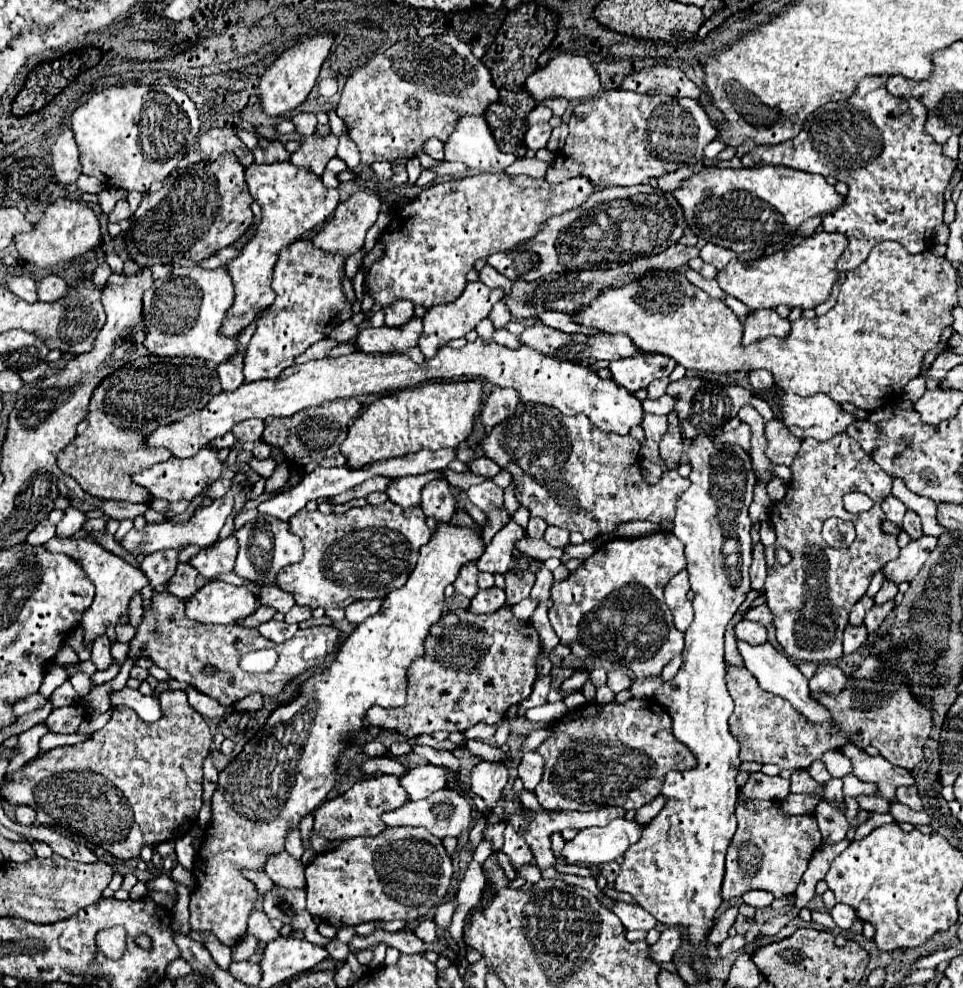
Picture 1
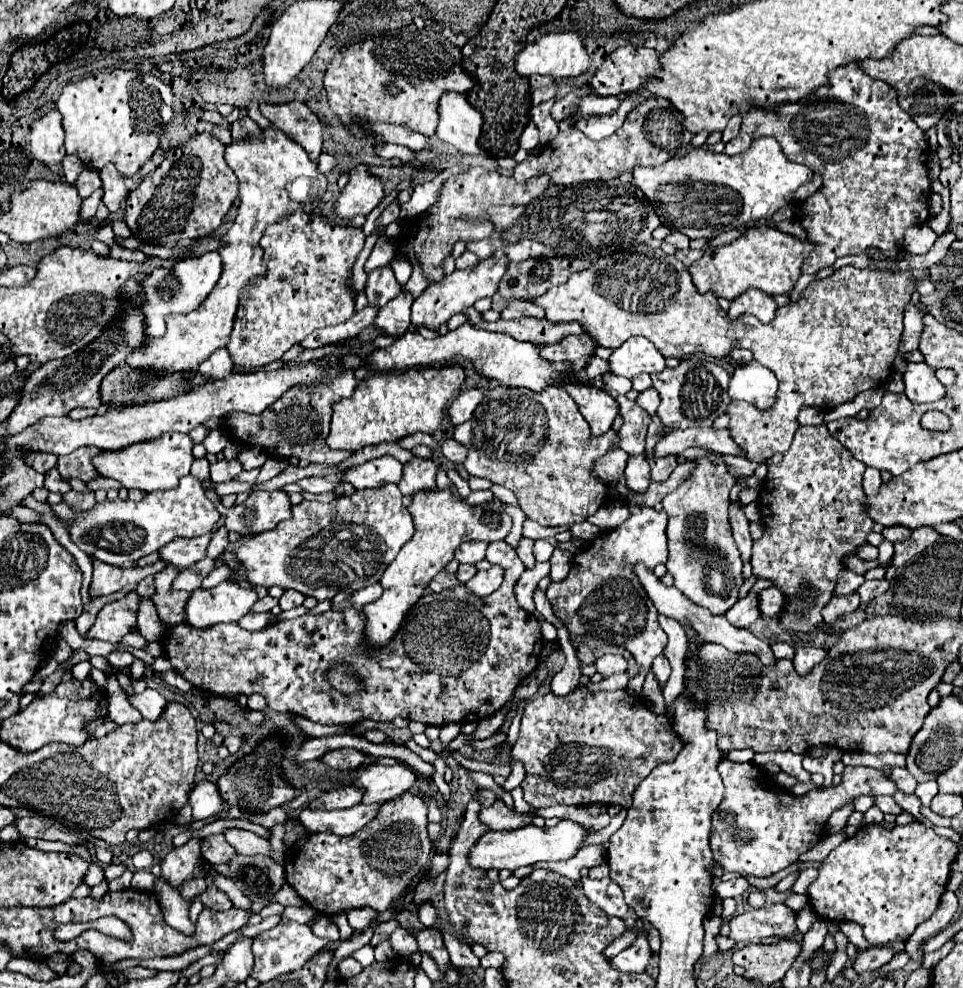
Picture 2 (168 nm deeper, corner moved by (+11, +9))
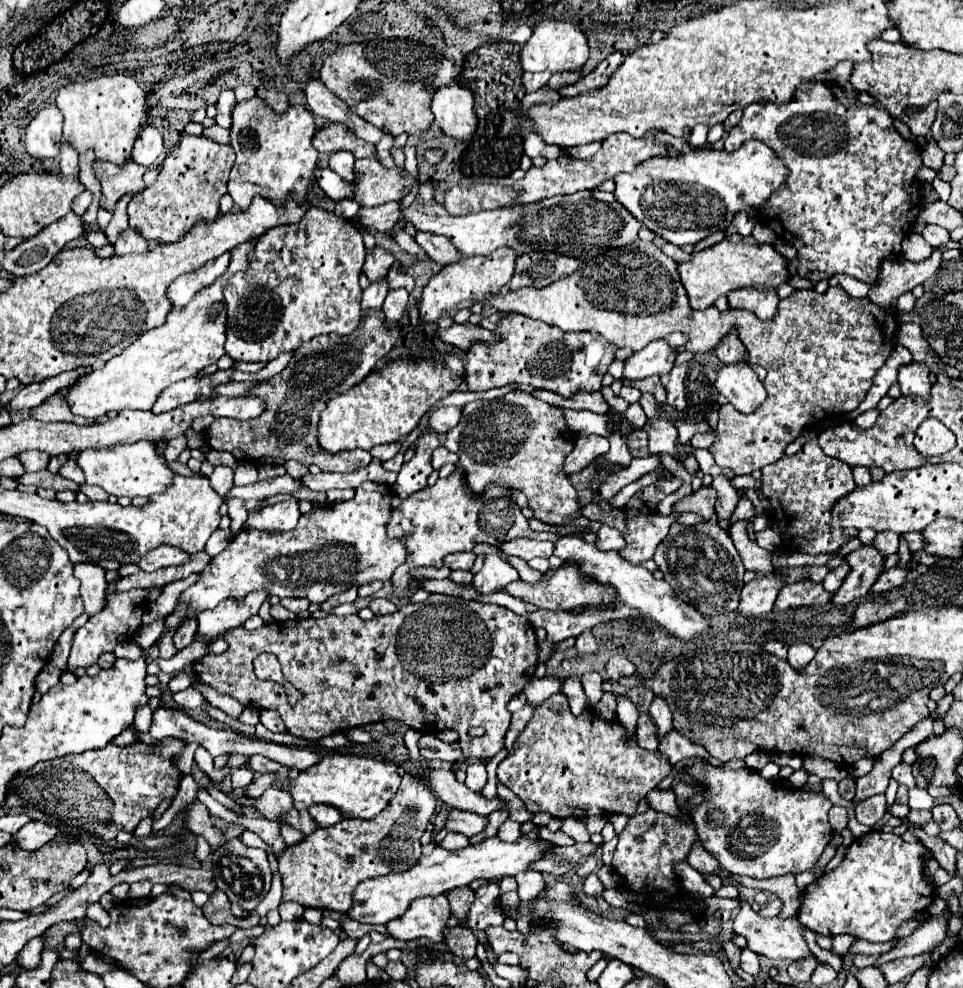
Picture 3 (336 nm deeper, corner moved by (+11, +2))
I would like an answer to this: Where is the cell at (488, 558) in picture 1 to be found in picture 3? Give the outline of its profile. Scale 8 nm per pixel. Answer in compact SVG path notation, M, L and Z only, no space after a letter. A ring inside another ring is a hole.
M462 551L462 553L452 553L444 557L444 565L450 569L472 569L476 555L472 551Z

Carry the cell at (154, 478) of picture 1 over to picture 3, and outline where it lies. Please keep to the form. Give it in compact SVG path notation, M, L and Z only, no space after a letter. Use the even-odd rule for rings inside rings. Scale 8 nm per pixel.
M152 441L114 445L100 451L82 451L76 455L76 461L84 471L88 485L98 485L108 495L116 497L150 497L154 493L164 493L164 489L168 489L168 485L174 481L174 471L168 467L168 461L162 453L158 453L156 443Z

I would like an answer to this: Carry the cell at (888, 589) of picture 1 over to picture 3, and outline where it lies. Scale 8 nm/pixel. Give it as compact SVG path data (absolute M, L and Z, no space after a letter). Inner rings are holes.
M884 531L884 533L878 533L876 539L874 539L874 545L878 545L878 549L882 549L888 555L894 555L898 553L898 541L900 537L896 533L890 533L890 531Z

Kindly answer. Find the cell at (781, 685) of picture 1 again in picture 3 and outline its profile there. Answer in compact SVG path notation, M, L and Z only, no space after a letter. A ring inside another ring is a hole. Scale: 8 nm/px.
M566 535L560 537L556 541L556 549L554 555L558 555L560 559L574 559L582 565L582 573L588 573L600 581L606 583L610 587L616 589L618 601L622 605L628 605L632 609L642 611L642 617L658 623L662 629L666 629L668 633L672 633L674 637L678 637L680 641L694 641L700 635L708 635L712 633L712 623L698 613L692 605L684 603L666 581L658 581L654 579L654 575L638 565L630 565L626 559L622 559L616 551L598 551L596 545L590 545L586 541L582 541L578 535Z

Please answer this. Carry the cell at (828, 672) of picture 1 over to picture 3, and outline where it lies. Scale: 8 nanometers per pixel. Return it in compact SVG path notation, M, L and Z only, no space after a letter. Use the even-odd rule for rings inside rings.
M792 643L788 647L788 663L794 669L804 669L816 655L816 649L808 643Z

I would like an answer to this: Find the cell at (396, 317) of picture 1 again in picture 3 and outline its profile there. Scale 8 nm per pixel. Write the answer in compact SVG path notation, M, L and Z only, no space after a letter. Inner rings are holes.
M376 245L374 251L366 255L364 273L370 279L370 283L376 283L376 281L380 281L380 279L384 279L388 275L392 263L394 263L394 255Z

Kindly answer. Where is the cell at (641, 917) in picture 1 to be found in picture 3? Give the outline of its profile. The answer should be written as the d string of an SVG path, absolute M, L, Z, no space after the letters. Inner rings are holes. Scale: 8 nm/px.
M590 873L590 875L586 877L586 881L584 881L584 893L590 895L590 897L594 897L594 899L602 897L602 893L604 893L604 885L602 885L602 881L598 879L596 873Z

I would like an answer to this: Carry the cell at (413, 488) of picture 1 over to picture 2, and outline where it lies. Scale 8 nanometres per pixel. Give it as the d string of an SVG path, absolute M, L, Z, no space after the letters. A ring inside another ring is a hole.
M394 456L368 460L366 464L360 464L342 472L342 480L352 484L356 490L384 486L388 482L398 484L398 478L402 478L402 464Z

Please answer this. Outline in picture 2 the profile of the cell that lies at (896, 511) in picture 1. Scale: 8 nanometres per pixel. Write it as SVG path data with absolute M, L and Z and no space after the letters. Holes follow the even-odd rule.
M866 468L864 478L862 478L862 486L864 486L864 494L878 494L878 486L882 486L880 472L876 468Z

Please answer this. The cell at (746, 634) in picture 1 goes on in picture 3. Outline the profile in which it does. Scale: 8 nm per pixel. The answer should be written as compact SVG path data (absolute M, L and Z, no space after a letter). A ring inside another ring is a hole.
M774 573L766 575L764 579L752 579L750 583L746 583L740 593L738 615L750 617L750 619L768 615L774 607L776 595L782 589L782 585L784 585L784 579L776 577Z

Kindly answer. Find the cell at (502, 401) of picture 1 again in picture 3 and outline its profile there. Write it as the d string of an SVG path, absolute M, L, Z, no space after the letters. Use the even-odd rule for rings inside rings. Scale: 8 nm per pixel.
M440 407L430 415L430 427L436 433L446 433L454 425L458 425L462 415L462 407Z

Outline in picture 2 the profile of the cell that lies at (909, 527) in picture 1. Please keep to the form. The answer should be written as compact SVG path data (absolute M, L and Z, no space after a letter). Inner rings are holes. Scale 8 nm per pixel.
M890 526L890 528L884 528L882 530L882 536L886 538L886 540L890 540L890 542L902 542L902 540L906 540L906 538L910 538L910 530L906 530L904 526Z

